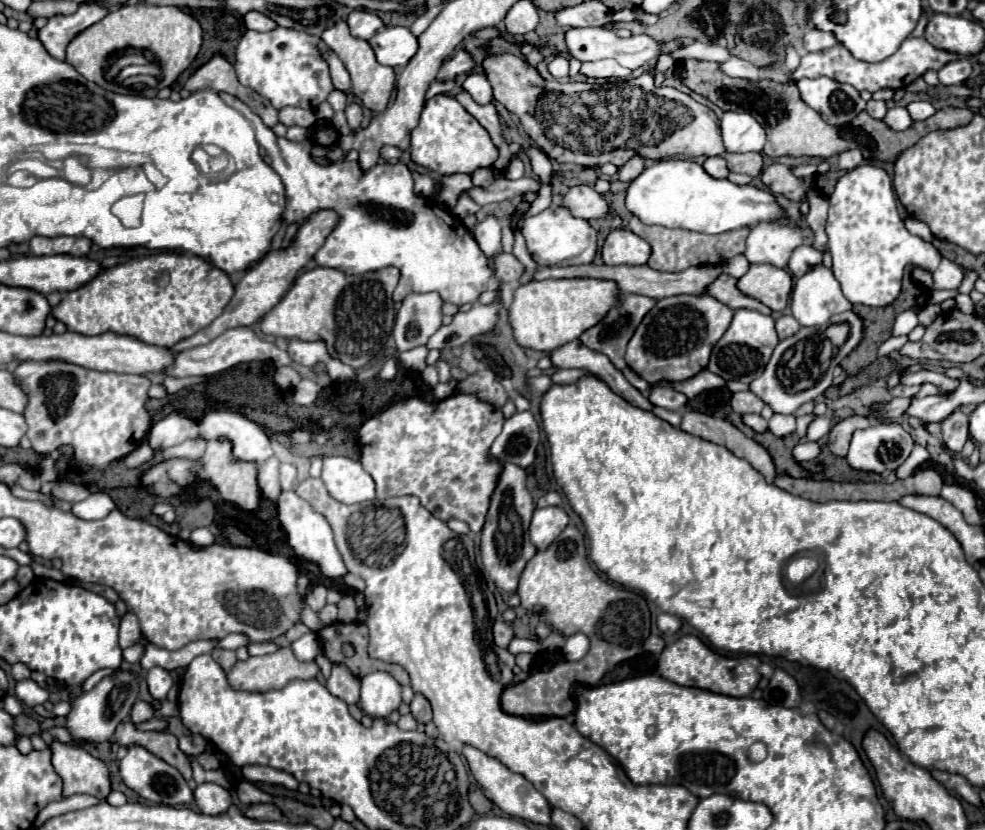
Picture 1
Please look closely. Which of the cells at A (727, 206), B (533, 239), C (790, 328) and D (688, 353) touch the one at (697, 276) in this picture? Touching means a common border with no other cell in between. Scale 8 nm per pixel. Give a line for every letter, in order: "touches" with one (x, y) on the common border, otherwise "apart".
A: apart
B: touches (566, 265)
C: apart
D: touches (680, 293)

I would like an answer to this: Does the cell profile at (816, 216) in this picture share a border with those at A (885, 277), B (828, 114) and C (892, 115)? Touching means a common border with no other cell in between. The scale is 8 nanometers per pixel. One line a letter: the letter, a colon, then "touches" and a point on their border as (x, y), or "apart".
A: touches (825, 223)
B: apart
C: apart

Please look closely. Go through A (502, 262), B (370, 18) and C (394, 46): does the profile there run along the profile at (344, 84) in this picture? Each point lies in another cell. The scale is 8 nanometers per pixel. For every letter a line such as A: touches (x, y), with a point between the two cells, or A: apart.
A: apart
B: apart
C: apart

